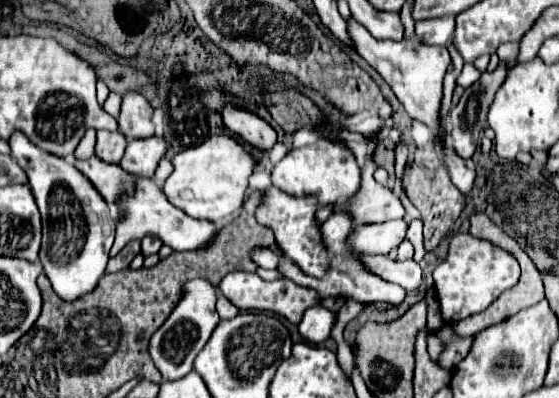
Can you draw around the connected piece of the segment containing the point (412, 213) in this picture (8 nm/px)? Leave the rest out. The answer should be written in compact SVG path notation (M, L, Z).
M404 190L400 192L399 198L406 210L406 214L404 216L405 221L409 223L413 219L421 219L419 210L414 205L412 205L412 203L407 198Z

